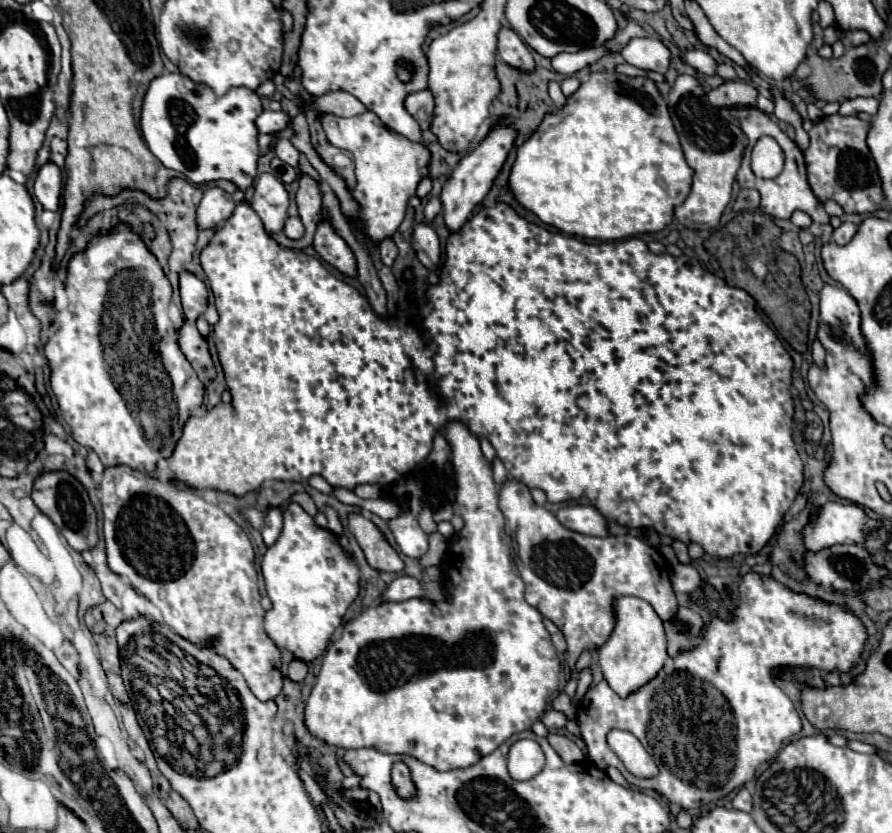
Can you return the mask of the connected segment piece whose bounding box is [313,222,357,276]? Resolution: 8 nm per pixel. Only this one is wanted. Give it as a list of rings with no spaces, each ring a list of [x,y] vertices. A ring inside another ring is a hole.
[[[321,222],[317,226],[315,238],[313,238],[313,246],[317,250],[317,254],[329,262],[331,266],[335,266],[341,274],[347,276],[357,276],[357,268],[355,268],[355,256],[351,252],[351,248],[345,244],[345,240],[341,236],[337,236],[333,232],[333,228],[327,222]]]

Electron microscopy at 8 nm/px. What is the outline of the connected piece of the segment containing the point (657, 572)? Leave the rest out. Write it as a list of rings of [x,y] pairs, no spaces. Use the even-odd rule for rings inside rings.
[[[507,480],[501,486],[499,508],[505,514],[507,524],[515,532],[515,542],[517,542],[515,564],[525,582],[525,600],[563,632],[567,640],[567,654],[569,654],[571,666],[577,662],[583,650],[597,650],[607,642],[607,638],[611,636],[615,628],[613,604],[621,596],[643,598],[645,602],[653,606],[653,610],[663,622],[675,616],[675,610],[679,604],[677,604],[677,598],[675,598],[675,592],[669,580],[669,566],[665,564],[661,554],[655,548],[647,546],[643,540],[631,534],[599,538],[599,536],[585,536],[585,534],[573,532],[561,526],[555,514],[551,514],[547,508],[537,506],[529,494],[529,488],[517,480]]]

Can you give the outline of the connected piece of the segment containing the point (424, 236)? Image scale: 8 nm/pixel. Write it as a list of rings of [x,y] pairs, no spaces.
[[[415,224],[411,240],[417,260],[429,270],[433,270],[439,264],[439,256],[441,256],[441,246],[435,230],[427,224]]]

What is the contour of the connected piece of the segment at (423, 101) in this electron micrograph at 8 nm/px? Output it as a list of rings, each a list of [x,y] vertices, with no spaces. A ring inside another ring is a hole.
[[[429,90],[409,94],[405,100],[405,108],[419,122],[421,130],[429,130],[429,124],[433,118],[433,96]]]

